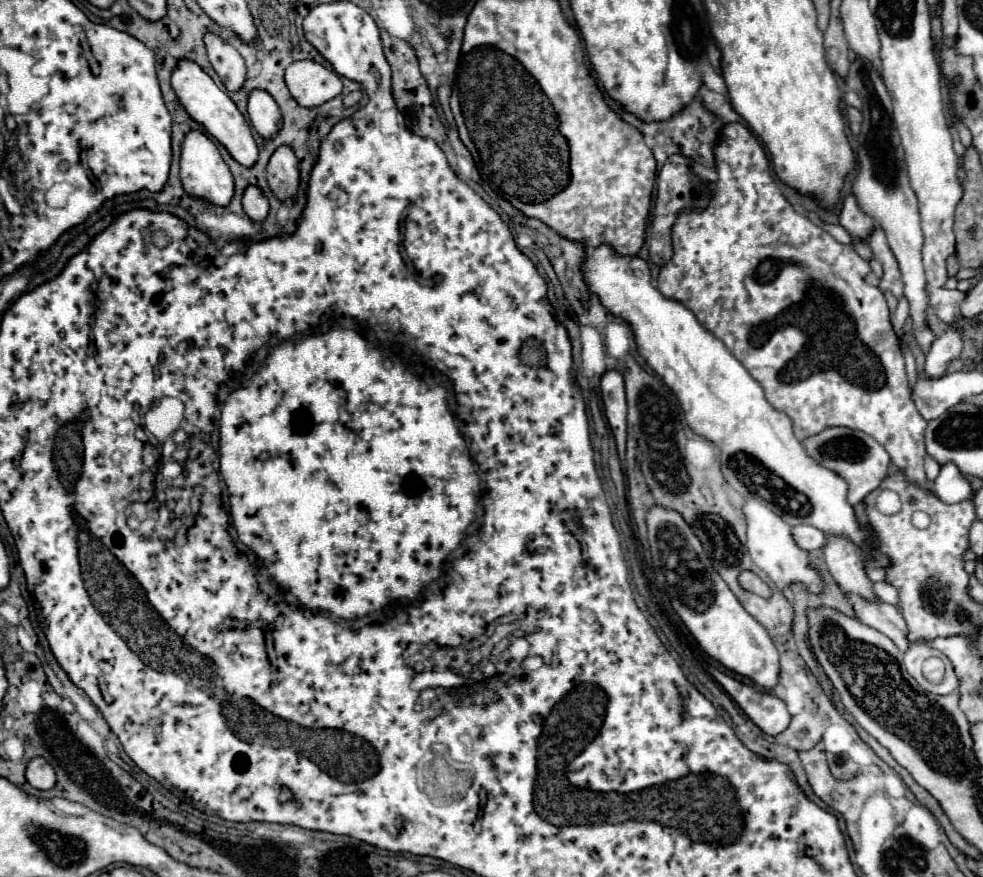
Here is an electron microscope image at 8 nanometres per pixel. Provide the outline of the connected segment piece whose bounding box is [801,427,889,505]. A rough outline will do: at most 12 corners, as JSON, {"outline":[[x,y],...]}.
{"outline":[[827,427],[807,455],[861,503],[887,477],[889,453],[867,433]]}

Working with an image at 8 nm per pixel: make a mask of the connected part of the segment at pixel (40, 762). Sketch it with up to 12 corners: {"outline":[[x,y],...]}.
{"outline":[[43,757],[27,763],[25,779],[35,789],[51,789],[55,771]]}

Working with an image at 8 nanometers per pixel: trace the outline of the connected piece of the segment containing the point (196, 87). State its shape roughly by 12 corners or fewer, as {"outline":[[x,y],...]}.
{"outline":[[193,61],[171,75],[177,99],[243,167],[259,147],[251,127]]}

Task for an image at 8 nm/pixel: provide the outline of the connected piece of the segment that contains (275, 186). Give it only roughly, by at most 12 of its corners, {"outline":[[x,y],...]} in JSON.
{"outline":[[289,147],[273,153],[267,181],[283,201],[299,189],[299,161]]}

